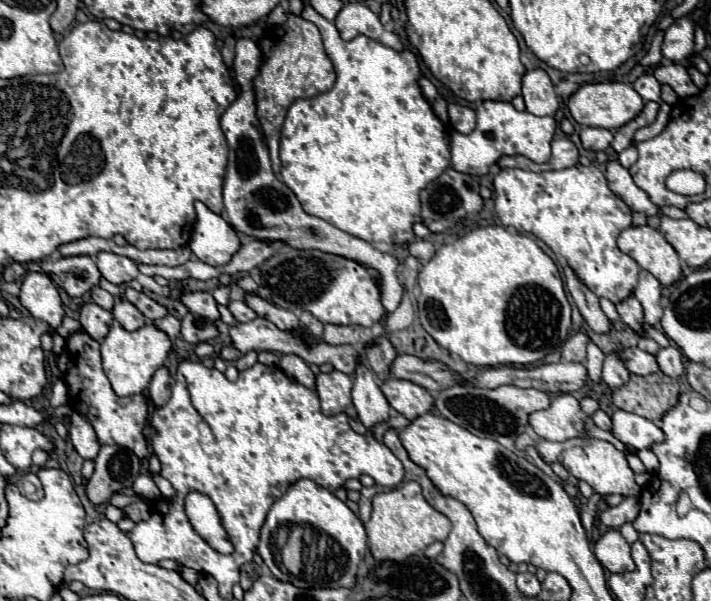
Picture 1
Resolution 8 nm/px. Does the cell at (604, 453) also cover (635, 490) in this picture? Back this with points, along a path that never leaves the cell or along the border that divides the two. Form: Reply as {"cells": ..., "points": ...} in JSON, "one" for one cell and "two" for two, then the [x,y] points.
{"cells":"one","points":[[614,472]]}

